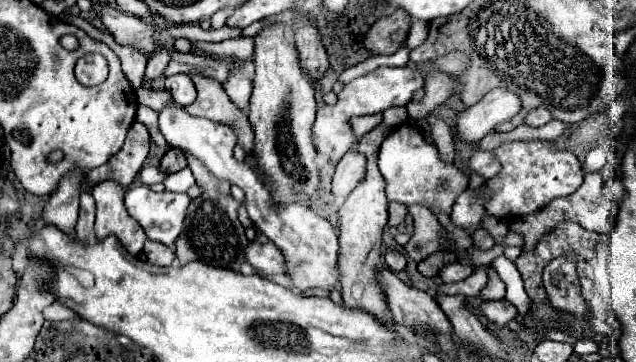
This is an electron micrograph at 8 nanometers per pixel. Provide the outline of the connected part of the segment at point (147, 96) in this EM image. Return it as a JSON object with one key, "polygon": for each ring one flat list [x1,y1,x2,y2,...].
{"polygon":[[141,86,135,90,137,102,147,106,157,112,161,112,162,108,166,106,171,98,170,94,163,91,154,91]]}

